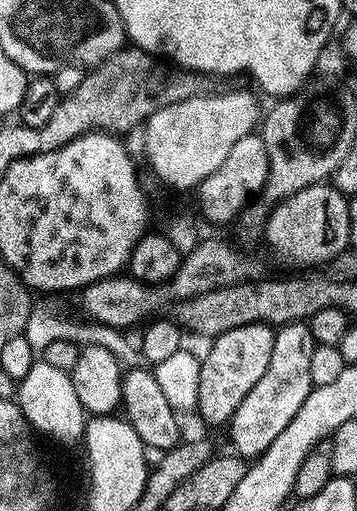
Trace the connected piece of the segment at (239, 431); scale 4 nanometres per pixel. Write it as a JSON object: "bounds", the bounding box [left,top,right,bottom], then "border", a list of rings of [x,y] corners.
{"bounds":[232,323,317,458],"border":[[[307,323],[281,324],[275,329],[274,351],[270,354],[270,366],[266,366],[266,374],[258,378],[254,390],[242,398],[242,406],[232,415],[232,444],[235,455],[245,458],[261,456],[290,426],[294,414],[298,414],[302,402],[312,393],[310,382],[310,357],[314,354],[317,342],[312,336],[312,329]]]}

